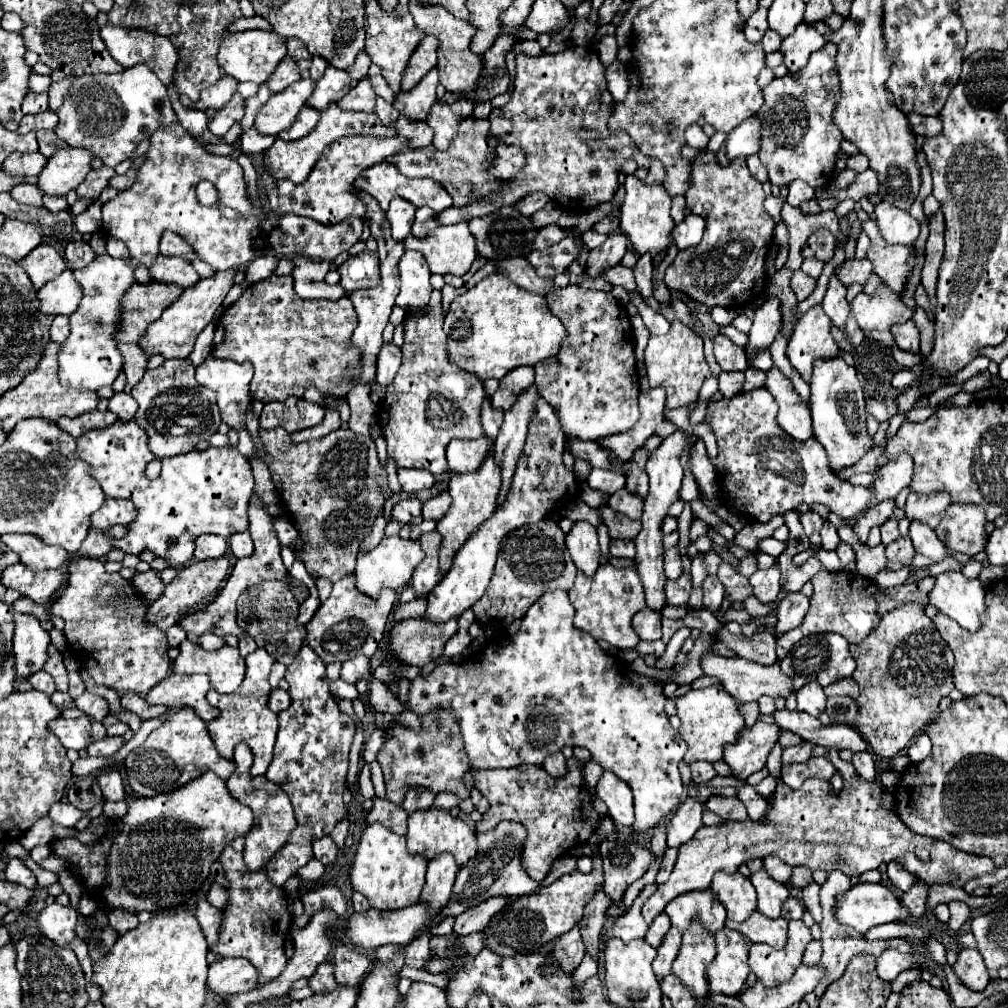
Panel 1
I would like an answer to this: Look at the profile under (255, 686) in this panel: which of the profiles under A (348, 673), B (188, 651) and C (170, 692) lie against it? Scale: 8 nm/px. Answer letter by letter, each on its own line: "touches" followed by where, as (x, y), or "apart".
A: apart
B: touches (239, 684)
C: touches (213, 707)

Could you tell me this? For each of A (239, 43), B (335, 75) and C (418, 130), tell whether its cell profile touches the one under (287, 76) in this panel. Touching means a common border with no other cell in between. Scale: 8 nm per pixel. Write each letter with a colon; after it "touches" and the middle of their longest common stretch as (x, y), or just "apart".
A: touches (275, 68)
B: apart
C: apart

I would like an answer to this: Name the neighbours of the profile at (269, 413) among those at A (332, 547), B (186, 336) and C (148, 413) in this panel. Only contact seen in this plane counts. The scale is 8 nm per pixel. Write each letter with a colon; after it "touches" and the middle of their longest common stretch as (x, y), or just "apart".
A: touches (276, 427)
B: apart
C: apart

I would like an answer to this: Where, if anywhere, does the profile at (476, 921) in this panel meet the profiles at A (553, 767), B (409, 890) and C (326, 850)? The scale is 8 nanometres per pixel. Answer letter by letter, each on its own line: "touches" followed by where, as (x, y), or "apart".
A: apart
B: apart
C: apart

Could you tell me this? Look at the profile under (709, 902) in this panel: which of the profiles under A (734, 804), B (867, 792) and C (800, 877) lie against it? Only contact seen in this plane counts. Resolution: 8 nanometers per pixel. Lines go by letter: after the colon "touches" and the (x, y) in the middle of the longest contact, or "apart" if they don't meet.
A: apart
B: touches (685, 893)
C: apart

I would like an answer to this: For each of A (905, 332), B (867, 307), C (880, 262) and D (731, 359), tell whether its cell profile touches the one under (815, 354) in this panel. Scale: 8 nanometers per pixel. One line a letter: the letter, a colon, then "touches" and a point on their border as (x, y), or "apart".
A: apart
B: apart
C: apart
D: apart

